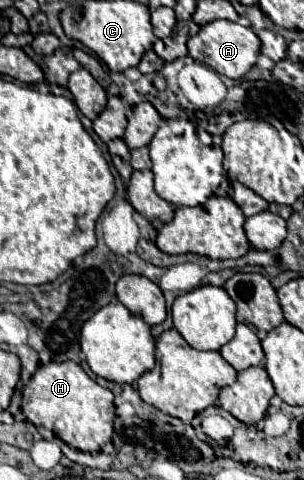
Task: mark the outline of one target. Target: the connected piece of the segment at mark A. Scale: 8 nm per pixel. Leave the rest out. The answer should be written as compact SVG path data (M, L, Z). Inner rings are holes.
M214 20L204 24L200 32L188 40L188 54L194 60L210 66L218 74L224 74L228 78L242 78L256 64L256 58L260 54L260 40L252 32L252 28L240 26L230 20Z

